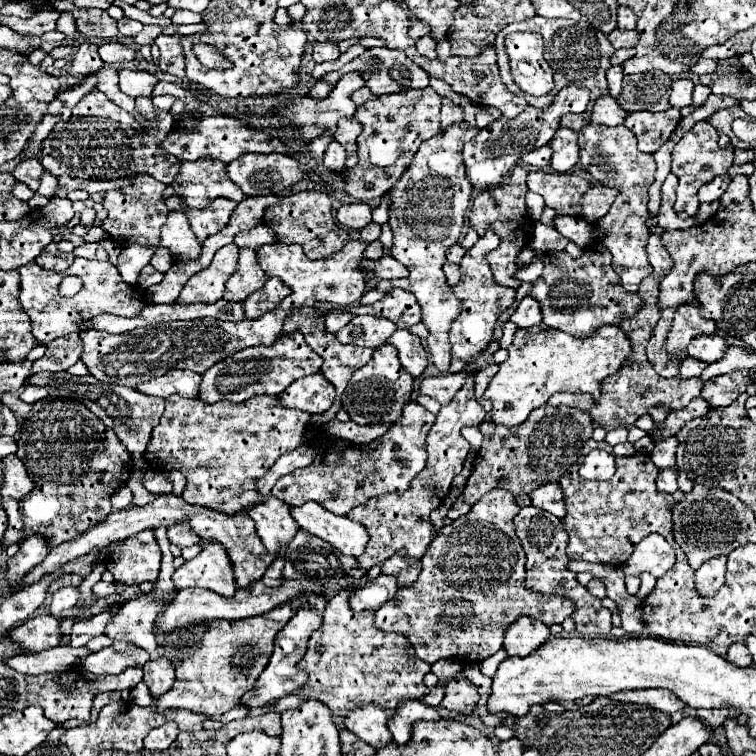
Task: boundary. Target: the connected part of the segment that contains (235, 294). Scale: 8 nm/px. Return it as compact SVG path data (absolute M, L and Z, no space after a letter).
M253 250L239 252L239 268L225 284L225 300L243 302L249 294L263 288L269 276L261 270L257 254Z

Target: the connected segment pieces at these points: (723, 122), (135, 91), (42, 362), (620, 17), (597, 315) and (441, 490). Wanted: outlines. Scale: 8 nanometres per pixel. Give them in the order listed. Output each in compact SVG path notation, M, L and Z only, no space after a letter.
M733 106L733 108L725 108L725 110L713 112L713 114L707 118L707 122L709 122L713 128L717 128L721 134L726 134L730 138L734 148L748 149L751 147L739 140L731 130L731 123L735 118L739 118L739 116L745 116L745 112L741 110L741 106Z
M123 68L119 72L119 88L131 96L131 98L137 98L137 96L151 96L151 90L153 86L157 84L157 76L149 74L149 72L143 72L143 70L129 70L129 68Z
M69 334L63 338L55 338L53 342L47 344L47 352L33 362L31 374L35 372L61 372L61 370L69 370L81 356L83 352L83 342L79 338L79 334Z
M619 6L617 11L617 27L635 28L635 24L637 24L635 12L629 6Z
M593 242L593 248L597 248L597 250L589 250L589 252L585 252L583 258L575 258L575 260L567 252L543 254L545 270L543 270L541 278L533 282L533 288L531 288L531 296L541 302L543 324L547 324L551 328L557 328L557 330L563 330L563 332L569 332L573 336L587 336L595 328L601 328L603 324L619 326L619 322L625 316L631 318L641 308L641 298L637 294L631 294L631 292L623 290L623 286L619 282L619 276L611 268L611 252L599 242Z
M443 406L437 414L437 420L427 436L429 458L423 474L417 474L411 488L403 494L387 494L367 500L365 504L353 508L347 516L361 522L369 532L369 542L365 552L357 558L361 570L369 570L375 564L383 564L391 554L405 552L407 562L419 562L427 546L435 540L437 532L431 528L429 514L443 502L447 496L453 478L461 472L463 462L469 454L469 442L461 436L463 426L477 426L485 416L483 406Z

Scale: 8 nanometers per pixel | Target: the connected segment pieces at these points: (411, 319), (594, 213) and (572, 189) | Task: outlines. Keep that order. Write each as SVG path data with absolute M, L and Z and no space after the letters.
M393 288L383 296L383 300L369 306L359 304L347 308L347 312L353 315L373 315L377 318L389 318L397 324L397 328L411 328L421 320L421 308L411 292L405 292L401 288Z
M595 184L583 198L583 218L591 224L599 222L599 218L603 218L607 214L607 210L611 208L613 200L617 198L617 190L603 186L603 184Z
M543 170L529 172L527 186L531 192L541 194L545 198L545 204L557 214L567 216L581 216L579 198L591 188L591 184L577 174Z

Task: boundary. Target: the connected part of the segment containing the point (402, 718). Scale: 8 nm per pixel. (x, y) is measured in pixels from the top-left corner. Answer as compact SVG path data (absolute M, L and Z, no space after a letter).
M407 700L401 702L399 708L395 710L395 716L389 720L389 730L393 734L395 744L405 746L411 740L411 730L413 724L419 720L431 720L431 722L439 722L441 714L437 712L437 708L433 706L425 706L419 700Z

